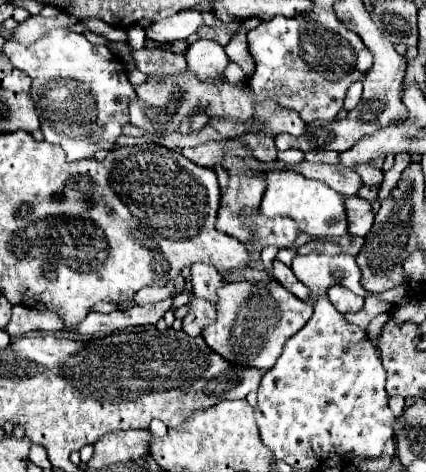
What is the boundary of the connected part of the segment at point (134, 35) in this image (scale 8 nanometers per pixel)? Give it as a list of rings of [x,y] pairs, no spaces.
[[[131,26],[127,30],[127,42],[131,48],[143,48],[145,46],[145,30],[141,26]]]

